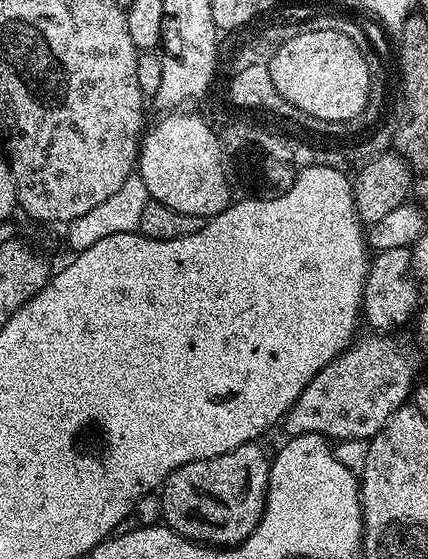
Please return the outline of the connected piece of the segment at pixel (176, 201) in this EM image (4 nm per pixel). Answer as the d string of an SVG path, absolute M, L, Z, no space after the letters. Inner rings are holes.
M172 111L157 123L156 126L149 128L147 132L143 134L140 151L138 154L138 172L140 177L146 183L146 191L148 192L149 198L151 200L157 201L158 203L166 203L166 207L174 207L174 211L182 211L186 215L198 215L202 218L216 217L221 213L222 210L230 204L230 177L226 172L225 165L222 163L222 151L220 150L220 138L218 136L217 130L211 129L202 118L196 113L180 113L184 111Z

